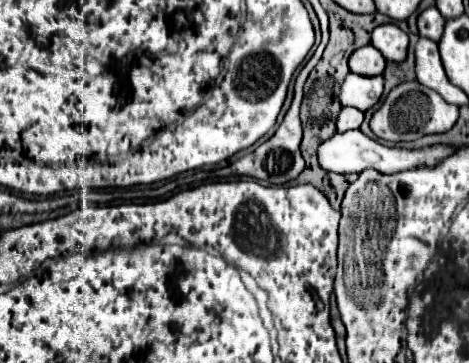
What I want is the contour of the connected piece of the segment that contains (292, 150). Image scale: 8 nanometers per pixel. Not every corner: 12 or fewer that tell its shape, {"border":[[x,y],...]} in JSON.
{"border":[[302,91],[276,133],[246,153],[222,177],[248,176],[274,185],[296,179]]}

